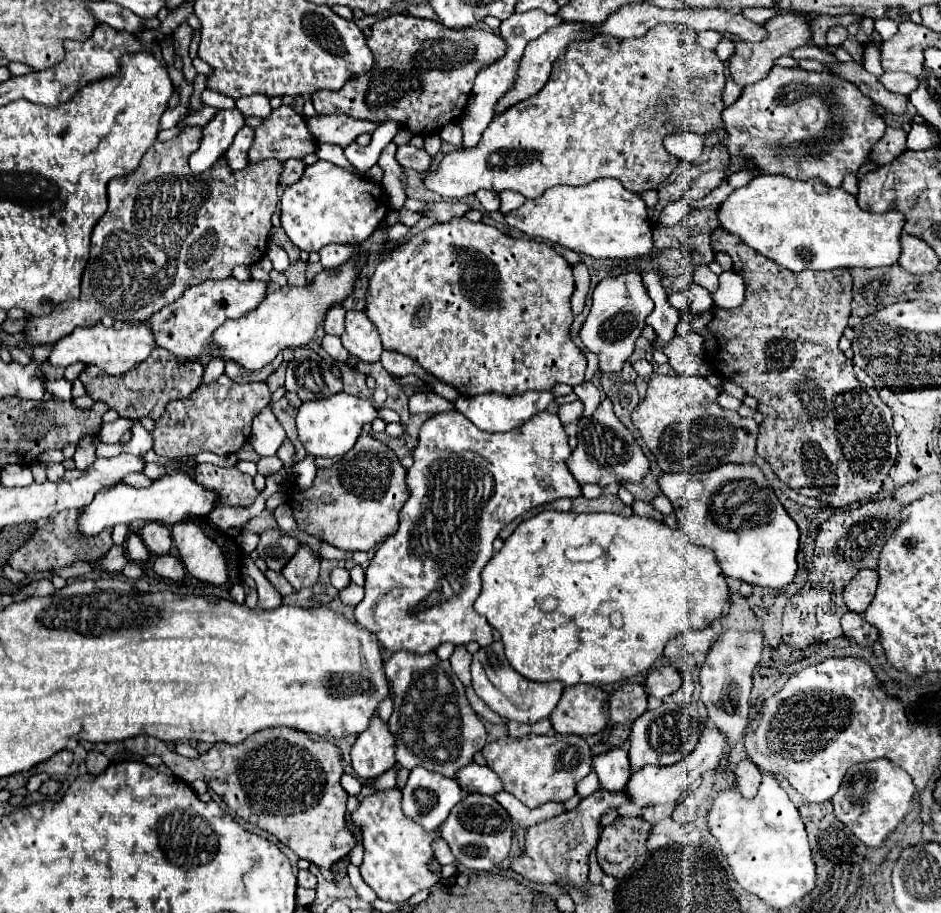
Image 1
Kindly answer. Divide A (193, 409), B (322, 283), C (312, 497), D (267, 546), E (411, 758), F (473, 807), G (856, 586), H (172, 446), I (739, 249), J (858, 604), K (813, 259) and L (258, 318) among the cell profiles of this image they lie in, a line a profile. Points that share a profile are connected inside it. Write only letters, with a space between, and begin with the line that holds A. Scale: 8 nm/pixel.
A H
B L
C
D
E
F
G J
I
K

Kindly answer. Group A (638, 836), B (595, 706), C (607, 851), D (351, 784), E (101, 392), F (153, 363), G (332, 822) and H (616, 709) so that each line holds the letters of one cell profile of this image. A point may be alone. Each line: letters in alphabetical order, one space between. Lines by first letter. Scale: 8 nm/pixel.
A C
B
D
E F
G
H

